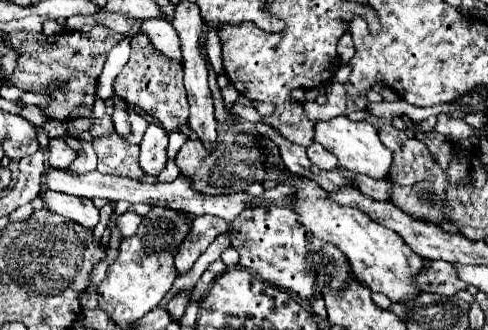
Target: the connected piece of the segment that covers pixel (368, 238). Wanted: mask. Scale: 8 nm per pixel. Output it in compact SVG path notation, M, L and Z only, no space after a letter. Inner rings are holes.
M289 173L277 184L292 184L296 187L294 195L294 211L298 215L300 225L304 225L316 237L334 243L348 257L354 277L364 283L374 293L386 295L392 303L406 301L408 297L418 295L414 279L422 269L422 257L416 255L400 235L378 225L362 211L351 207L340 206L333 202L328 192L322 189L314 180Z

